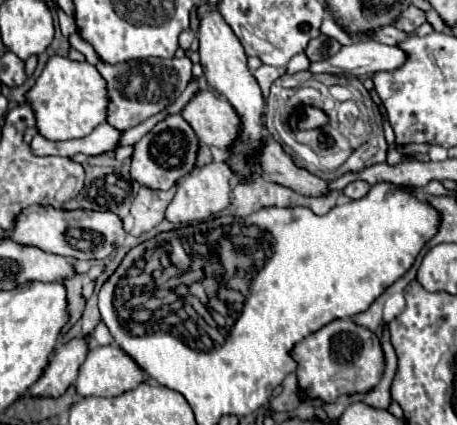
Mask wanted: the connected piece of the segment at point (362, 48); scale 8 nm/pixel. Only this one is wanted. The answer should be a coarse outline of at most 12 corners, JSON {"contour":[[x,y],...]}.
{"contour":[[356,39],[310,71],[364,77],[398,69],[406,51]]}

